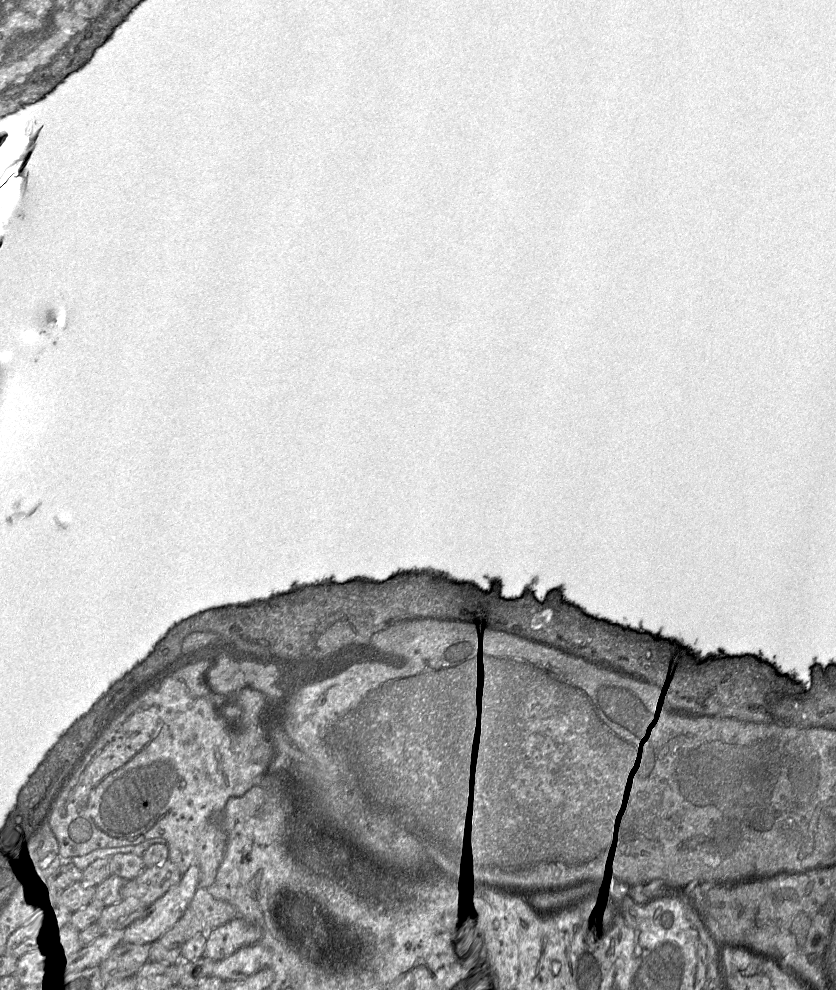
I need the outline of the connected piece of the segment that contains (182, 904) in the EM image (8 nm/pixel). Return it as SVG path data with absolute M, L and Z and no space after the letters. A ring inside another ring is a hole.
M191 866L184 874L182 874L181 880L175 886L149 906L142 917L125 929L122 943L151 945L160 939L179 921L188 909L197 889L199 888L199 880L199 867Z

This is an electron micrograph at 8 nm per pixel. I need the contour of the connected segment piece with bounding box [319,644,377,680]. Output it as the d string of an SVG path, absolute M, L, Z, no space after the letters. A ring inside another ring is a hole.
M348 644L321 659L319 679L328 679L357 663L375 660L377 655L367 651L367 645Z

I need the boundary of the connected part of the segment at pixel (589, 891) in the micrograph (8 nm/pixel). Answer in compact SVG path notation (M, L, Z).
M584 881L569 887L537 891L530 894L528 901L539 915L550 915L591 896L600 896L601 888L594 881Z

